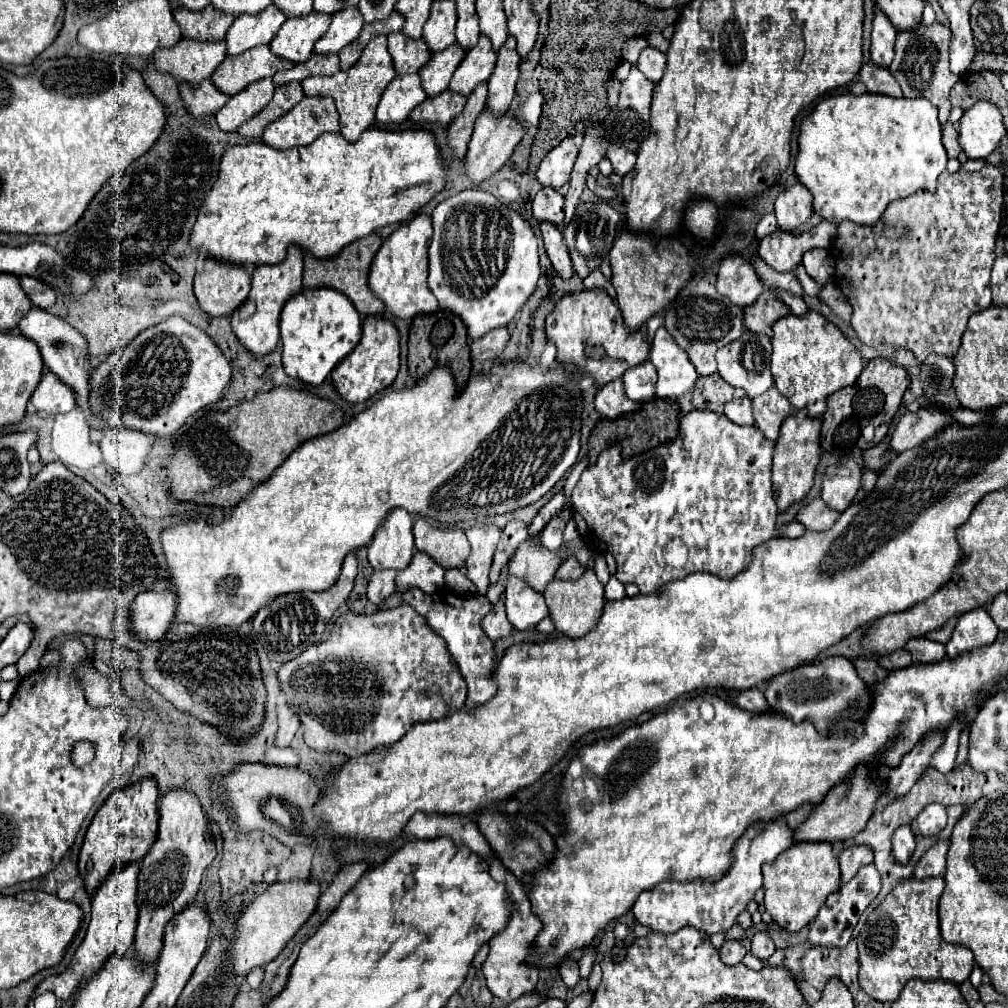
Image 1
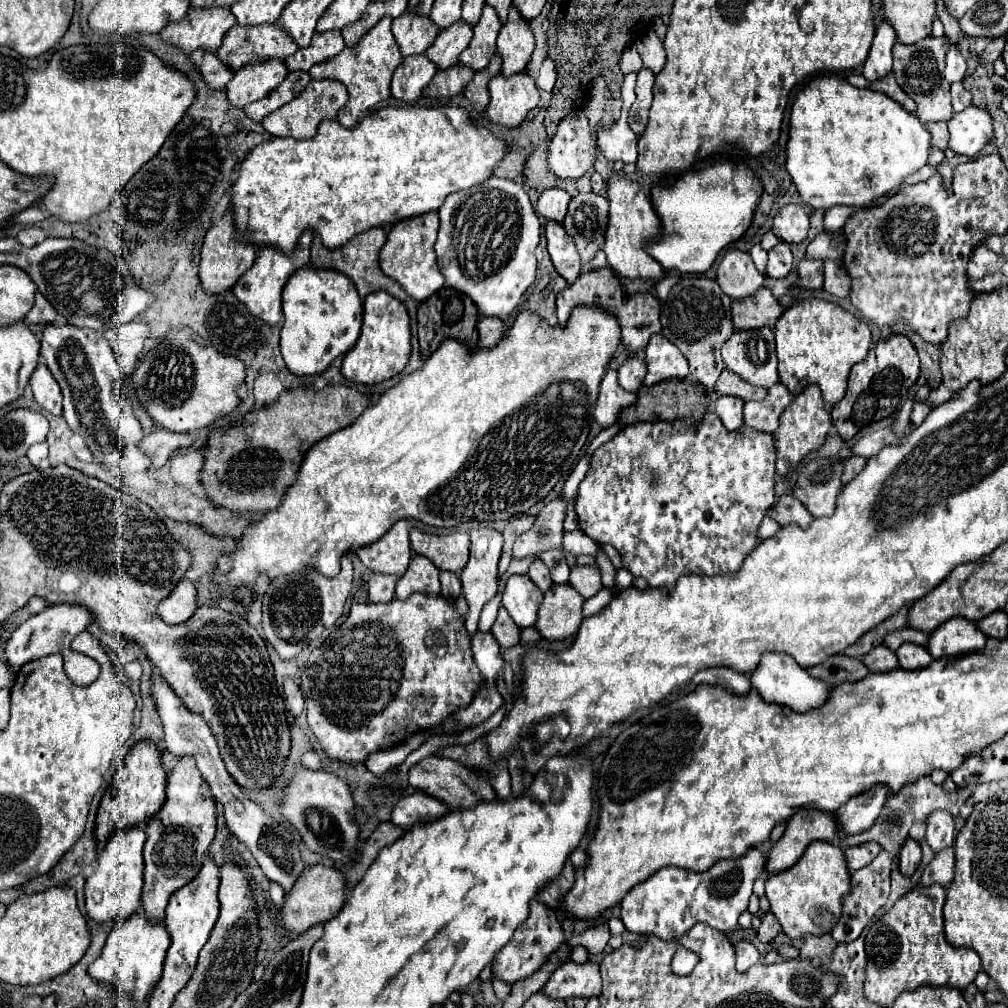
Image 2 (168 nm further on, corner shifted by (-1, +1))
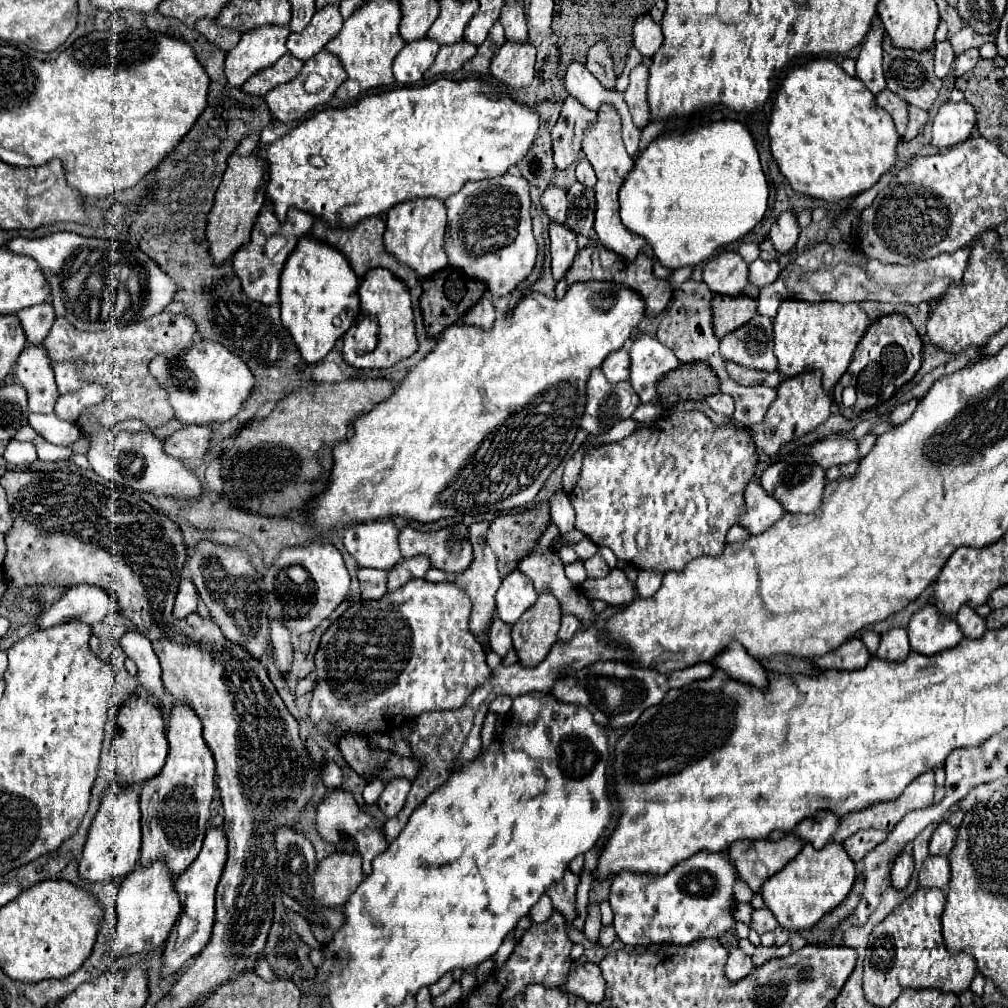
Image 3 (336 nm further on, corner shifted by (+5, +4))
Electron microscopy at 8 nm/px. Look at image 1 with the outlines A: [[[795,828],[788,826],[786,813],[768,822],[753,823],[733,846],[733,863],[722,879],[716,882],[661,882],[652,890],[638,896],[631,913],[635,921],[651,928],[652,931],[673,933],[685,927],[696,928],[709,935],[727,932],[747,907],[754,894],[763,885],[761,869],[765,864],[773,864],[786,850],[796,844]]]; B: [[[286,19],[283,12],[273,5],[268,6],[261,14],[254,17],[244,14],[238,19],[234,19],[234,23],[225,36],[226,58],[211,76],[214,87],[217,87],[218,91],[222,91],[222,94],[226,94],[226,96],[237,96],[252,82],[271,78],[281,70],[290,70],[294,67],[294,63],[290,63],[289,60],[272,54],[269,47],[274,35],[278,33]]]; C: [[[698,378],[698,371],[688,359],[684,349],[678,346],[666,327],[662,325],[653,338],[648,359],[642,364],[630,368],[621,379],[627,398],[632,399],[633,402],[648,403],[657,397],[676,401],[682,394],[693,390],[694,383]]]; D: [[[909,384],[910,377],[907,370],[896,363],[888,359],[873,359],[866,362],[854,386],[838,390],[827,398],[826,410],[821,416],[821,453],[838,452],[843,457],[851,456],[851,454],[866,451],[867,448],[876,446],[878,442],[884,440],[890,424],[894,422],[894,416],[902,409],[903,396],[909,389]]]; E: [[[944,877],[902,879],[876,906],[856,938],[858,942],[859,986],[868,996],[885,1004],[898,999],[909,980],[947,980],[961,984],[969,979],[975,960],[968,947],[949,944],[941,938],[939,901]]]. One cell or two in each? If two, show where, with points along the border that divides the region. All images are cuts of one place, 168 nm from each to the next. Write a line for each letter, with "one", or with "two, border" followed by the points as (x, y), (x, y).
A: one
B: two, border (268, 45), (253, 47), (235, 56), (226, 55)
C: two, border (649, 358), (656, 371), (654, 393), (657, 396)
D: one
E: one

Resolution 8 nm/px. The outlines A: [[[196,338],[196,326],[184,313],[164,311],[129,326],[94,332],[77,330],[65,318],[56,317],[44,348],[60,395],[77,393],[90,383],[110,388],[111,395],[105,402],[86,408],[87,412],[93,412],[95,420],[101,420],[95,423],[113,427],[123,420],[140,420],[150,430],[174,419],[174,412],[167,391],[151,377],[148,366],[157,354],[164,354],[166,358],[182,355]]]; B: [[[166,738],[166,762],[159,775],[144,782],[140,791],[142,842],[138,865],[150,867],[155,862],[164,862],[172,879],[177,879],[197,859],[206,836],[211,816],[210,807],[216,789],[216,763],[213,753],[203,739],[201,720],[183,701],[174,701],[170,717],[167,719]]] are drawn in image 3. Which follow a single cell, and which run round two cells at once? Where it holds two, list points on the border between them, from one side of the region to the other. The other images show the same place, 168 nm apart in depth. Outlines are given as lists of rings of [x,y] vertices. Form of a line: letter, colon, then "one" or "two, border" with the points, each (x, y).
A: two, border (50, 359), (68, 360), (70, 358), (82, 357), (85, 361), (83, 372), (90, 382)
B: one

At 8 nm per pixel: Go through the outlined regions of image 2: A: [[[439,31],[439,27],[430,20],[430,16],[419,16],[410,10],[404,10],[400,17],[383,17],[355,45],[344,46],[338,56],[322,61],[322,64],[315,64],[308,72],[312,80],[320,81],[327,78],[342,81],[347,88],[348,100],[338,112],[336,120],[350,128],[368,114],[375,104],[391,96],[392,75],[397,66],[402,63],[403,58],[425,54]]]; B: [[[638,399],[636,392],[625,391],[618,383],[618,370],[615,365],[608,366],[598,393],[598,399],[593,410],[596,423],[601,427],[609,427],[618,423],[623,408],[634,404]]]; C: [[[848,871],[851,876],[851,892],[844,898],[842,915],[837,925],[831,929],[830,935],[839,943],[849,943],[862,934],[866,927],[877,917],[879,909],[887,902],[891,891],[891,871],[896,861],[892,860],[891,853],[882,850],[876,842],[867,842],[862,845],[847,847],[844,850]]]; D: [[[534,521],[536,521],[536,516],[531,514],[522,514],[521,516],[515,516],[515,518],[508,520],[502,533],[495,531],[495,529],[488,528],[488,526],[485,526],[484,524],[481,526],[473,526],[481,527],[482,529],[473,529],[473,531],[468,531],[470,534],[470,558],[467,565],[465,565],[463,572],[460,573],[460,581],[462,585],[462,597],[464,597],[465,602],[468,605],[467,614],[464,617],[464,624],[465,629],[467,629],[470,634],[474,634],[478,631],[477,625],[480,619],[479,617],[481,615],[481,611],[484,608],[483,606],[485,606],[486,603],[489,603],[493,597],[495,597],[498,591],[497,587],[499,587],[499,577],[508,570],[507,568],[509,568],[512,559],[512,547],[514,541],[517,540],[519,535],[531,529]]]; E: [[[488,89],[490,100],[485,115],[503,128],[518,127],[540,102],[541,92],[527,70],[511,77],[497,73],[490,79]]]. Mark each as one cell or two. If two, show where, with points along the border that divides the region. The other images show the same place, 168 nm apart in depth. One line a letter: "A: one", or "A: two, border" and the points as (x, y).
A: two, border (392, 18), (391, 32), (403, 57)
B: one
C: two, border (882, 850), (866, 865), (851, 873)
D: two, border (502, 533), (501, 551), (497, 563), (497, 573), (499, 576)
E: one

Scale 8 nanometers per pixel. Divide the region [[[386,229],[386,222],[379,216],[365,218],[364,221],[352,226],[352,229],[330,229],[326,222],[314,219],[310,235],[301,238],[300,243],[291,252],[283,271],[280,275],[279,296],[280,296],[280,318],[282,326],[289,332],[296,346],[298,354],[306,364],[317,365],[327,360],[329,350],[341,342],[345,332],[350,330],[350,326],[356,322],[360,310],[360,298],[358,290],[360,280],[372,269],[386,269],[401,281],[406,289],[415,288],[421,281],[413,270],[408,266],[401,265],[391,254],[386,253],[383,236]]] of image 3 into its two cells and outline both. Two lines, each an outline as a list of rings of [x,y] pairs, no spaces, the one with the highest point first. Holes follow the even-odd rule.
[[[379,216],[365,218],[364,221],[356,224],[356,226],[352,226],[352,229],[340,230],[330,229],[326,222],[315,218],[313,227],[310,230],[310,238],[313,238],[314,241],[322,242],[324,245],[328,245],[332,249],[336,249],[338,253],[341,253],[346,261],[349,262],[350,269],[357,275],[357,279],[362,280],[365,274],[370,273],[372,269],[386,269],[390,270],[390,273],[397,277],[398,281],[401,281],[402,285],[406,286],[406,289],[411,290],[421,282],[420,278],[414,275],[413,270],[408,266],[401,265],[401,262],[397,261],[395,257],[386,253],[383,242],[385,229],[386,222]]]
[[[310,235],[301,238],[281,271],[279,296],[282,326],[289,332],[304,363],[315,366],[327,360],[329,358],[327,354],[335,346],[335,342],[338,346],[345,332],[348,332],[350,326],[356,322],[360,310],[359,288],[360,280],[352,272],[349,262],[341,253],[322,242],[314,241]]]

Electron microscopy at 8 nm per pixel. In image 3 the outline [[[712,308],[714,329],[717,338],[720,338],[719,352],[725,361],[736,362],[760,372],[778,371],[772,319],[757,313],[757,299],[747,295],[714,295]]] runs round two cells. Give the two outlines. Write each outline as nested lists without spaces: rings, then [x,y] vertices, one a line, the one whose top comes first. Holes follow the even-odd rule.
[[[714,295],[712,308],[717,338],[723,339],[757,315],[757,299],[747,295]]]
[[[757,313],[747,324],[720,339],[719,352],[725,361],[736,362],[746,368],[767,373],[778,371],[778,361],[774,354],[772,319]]]

